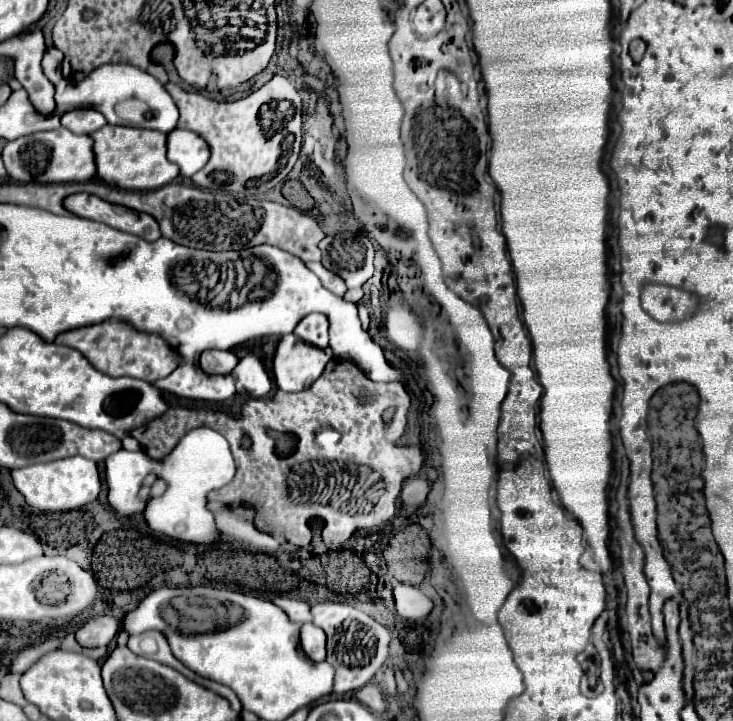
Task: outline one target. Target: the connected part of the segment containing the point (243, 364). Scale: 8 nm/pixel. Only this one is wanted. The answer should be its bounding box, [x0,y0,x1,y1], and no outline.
[232,353,272,397]

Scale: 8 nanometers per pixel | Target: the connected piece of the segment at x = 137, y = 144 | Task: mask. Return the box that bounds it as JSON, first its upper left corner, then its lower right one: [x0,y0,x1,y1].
[90,125,178,191]

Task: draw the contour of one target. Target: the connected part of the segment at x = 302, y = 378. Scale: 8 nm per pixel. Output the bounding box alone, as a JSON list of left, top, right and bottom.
[274,333,330,391]

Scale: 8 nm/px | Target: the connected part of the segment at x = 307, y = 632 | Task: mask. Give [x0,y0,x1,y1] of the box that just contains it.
[300,623,326,661]

